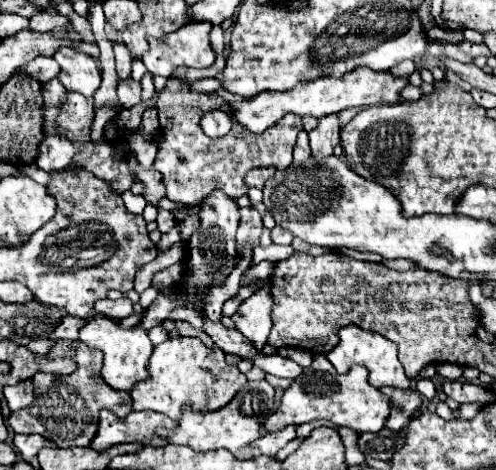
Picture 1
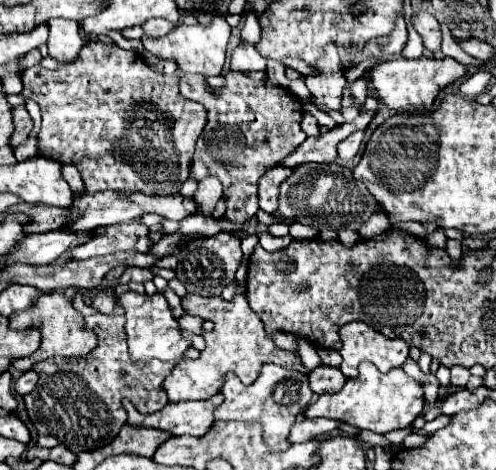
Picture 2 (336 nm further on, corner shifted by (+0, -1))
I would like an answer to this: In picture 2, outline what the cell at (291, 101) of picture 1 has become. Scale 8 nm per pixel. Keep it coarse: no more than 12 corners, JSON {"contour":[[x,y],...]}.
{"contour":[[392,59],[370,75],[378,99],[406,113],[428,111],[468,75],[444,59]]}

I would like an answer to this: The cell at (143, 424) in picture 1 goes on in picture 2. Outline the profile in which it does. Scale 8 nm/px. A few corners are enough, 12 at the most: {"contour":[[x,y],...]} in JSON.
{"contour":[[224,395],[168,403],[142,415],[124,401],[130,425],[202,437]]}

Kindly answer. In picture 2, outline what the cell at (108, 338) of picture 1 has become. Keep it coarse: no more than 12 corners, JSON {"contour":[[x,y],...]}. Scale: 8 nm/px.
{"contour":[[128,291],[128,349],[140,359],[182,359],[190,341],[162,293]]}

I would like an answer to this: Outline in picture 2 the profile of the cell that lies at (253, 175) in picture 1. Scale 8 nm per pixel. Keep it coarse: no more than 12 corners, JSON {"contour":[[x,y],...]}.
{"contour":[[362,111],[352,123],[308,137],[282,165],[332,163],[338,143],[366,129],[376,111]]}

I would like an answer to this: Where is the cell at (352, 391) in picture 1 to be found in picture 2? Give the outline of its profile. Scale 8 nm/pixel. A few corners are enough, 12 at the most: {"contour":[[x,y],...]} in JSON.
{"contour":[[372,363],[304,417],[390,433],[424,409],[422,385]]}

